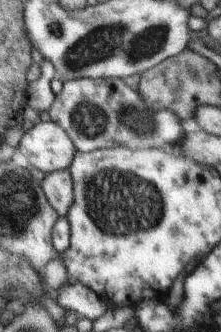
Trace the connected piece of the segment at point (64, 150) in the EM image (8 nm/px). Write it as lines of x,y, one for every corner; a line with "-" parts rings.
46,116
23,135
18,148
31,166
45,174
67,170
77,150
65,130

